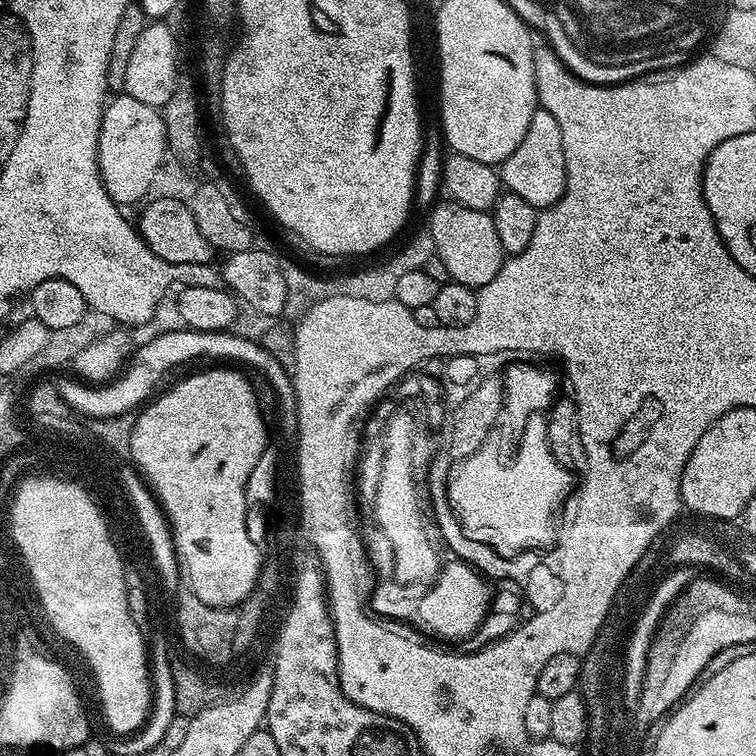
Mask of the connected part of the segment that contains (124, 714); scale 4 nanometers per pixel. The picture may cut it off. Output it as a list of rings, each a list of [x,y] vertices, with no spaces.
[[[31,480],[31,482],[24,483],[23,488],[18,489],[18,499],[16,499],[16,528],[13,534],[10,535],[10,540],[13,545],[22,546],[24,548],[24,556],[32,564],[32,573],[34,573],[34,582],[35,584],[40,584],[40,591],[42,593],[42,602],[40,607],[42,609],[43,615],[46,617],[48,624],[51,625],[55,635],[59,637],[60,640],[64,639],[66,643],[73,644],[78,651],[84,655],[84,660],[88,663],[88,668],[92,671],[92,676],[96,679],[96,688],[100,691],[100,704],[104,707],[104,720],[108,723],[108,728],[112,732],[120,732],[116,734],[132,734],[137,731],[144,724],[144,722],[149,717],[150,711],[150,656],[146,651],[146,644],[144,648],[144,636],[145,633],[140,629],[136,624],[136,620],[131,617],[131,612],[128,609],[127,604],[127,586],[124,581],[123,570],[120,569],[120,564],[116,564],[116,556],[112,556],[112,544],[108,544],[108,536],[104,536],[104,524],[100,524],[100,516],[96,516],[96,512],[92,512],[92,504],[88,504],[88,499],[85,496],[80,496],[80,492],[77,488],[68,488],[68,484],[56,484],[56,480]]]

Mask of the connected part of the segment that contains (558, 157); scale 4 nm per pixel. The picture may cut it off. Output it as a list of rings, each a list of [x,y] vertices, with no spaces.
[[[537,107],[530,130],[526,130],[526,138],[518,142],[518,150],[514,150],[514,154],[504,161],[499,174],[507,191],[532,201],[537,209],[544,210],[564,197],[564,187],[568,181],[566,154],[562,150],[562,130],[558,122],[554,122],[554,114]]]

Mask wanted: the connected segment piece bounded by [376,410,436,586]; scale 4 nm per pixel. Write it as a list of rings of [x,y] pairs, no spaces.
[[[408,410],[396,412],[384,424],[384,461],[380,464],[380,477],[376,480],[376,524],[384,531],[396,555],[397,582],[423,586],[430,579],[429,570],[436,569],[436,548],[428,548],[428,540],[424,540],[424,526],[418,510],[420,499],[412,496],[412,451],[418,439],[418,429],[412,425],[412,415]]]

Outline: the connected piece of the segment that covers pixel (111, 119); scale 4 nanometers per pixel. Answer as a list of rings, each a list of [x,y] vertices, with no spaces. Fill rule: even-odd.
[[[123,94],[113,95],[107,101],[100,123],[98,162],[106,194],[110,194],[115,204],[127,206],[135,200],[143,201],[149,195],[150,182],[154,172],[166,160],[167,147],[163,118],[157,109]]]

